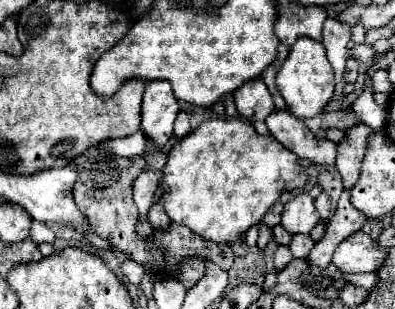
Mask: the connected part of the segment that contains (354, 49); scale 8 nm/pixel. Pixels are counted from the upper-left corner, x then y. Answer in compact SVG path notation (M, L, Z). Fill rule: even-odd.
M327 19L323 25L323 41L321 43L323 43L327 57L335 71L335 81L337 81L335 97L337 99L343 99L343 87L345 87L343 71L345 71L347 59L357 59L360 63L369 66L379 55L369 45L353 45L349 31L351 31L349 25L339 25L339 21L335 21L335 19Z

